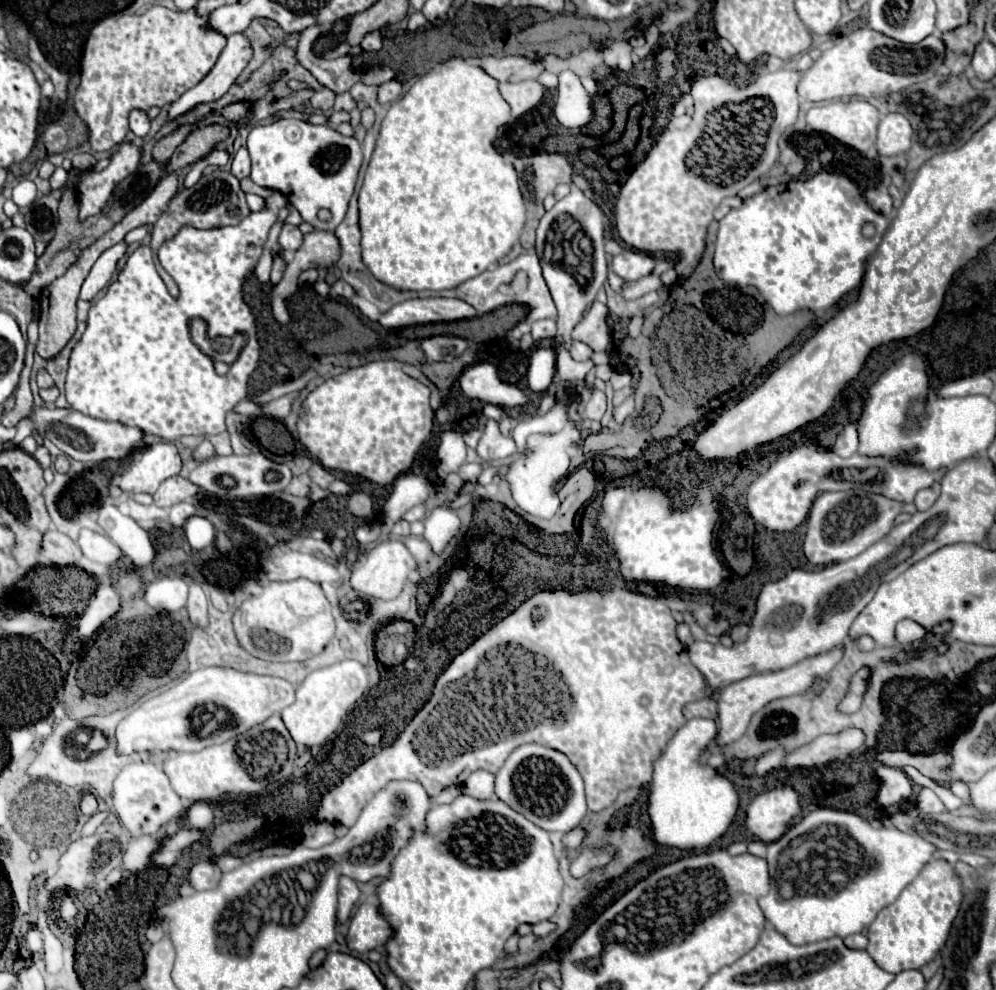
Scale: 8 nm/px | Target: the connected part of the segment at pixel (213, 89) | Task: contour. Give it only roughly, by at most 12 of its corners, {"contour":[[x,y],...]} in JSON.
{"contour":[[242,34],[228,36],[208,76],[168,106],[168,120],[222,98],[250,58]]}

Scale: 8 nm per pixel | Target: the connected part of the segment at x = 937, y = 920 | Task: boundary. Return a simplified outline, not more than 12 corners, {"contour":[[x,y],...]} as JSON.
{"contour":[[932,860],[868,926],[892,974],[922,968],[960,908],[952,866]]}

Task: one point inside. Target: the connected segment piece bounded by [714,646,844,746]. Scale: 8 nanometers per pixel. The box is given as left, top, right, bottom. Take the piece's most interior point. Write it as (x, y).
(739, 700)

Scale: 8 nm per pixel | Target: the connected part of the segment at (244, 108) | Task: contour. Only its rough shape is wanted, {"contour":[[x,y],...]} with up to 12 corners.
{"contour":[[232,104],[224,110],[230,120],[244,120],[248,104]]}

